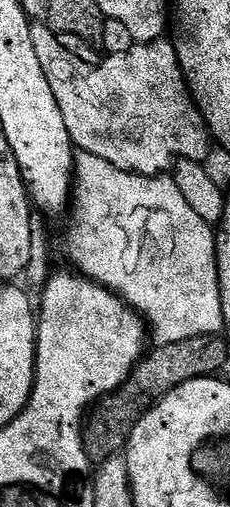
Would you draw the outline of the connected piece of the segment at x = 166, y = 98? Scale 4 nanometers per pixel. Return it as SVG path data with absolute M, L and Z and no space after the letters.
M41 23L32 24L30 41L34 41L34 53L42 64L42 73L46 73L46 81L50 81L50 89L54 89L54 101L62 109L62 121L66 121L66 129L80 151L102 157L102 161L110 161L110 165L133 175L163 175L182 159L206 158L210 150L208 126L188 90L175 46L166 40L161 37L152 43L136 43L126 53L107 56L104 64L93 65L78 61L78 57L62 49L57 32Z

